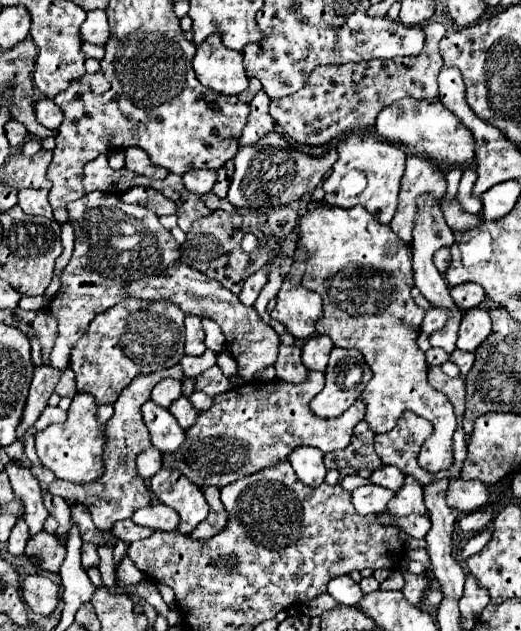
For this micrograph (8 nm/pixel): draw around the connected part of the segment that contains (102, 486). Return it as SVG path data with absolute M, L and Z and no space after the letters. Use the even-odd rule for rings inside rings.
M179 365L155 371L151 375L139 375L139 379L135 379L135 383L131 383L131 387L127 387L127 391L123 391L123 395L119 395L119 399L115 401L115 413L105 423L105 447L103 447L105 471L97 481L83 483L83 485L55 481L49 489L53 495L61 495L65 499L75 499L77 503L83 503L91 511L95 527L101 531L109 531L115 521L129 519L133 515L133 511L147 507L151 503L151 493L149 493L143 477L139 477L135 471L135 457L141 451L145 451L147 447L151 447L147 427L141 419L141 405L149 399L151 389L165 377L175 377L179 381L185 379L183 369Z

